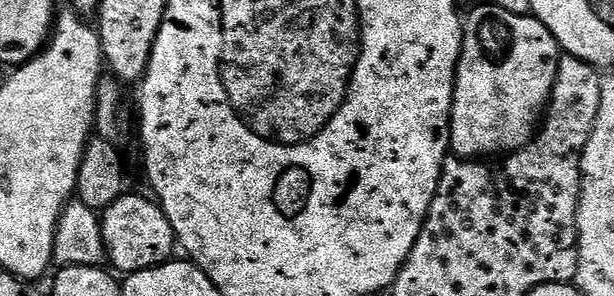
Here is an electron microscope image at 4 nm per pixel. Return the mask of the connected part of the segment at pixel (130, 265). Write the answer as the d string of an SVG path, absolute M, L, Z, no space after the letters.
M124 194L100 213L106 258L115 273L129 274L157 268L159 264L167 263L175 255L176 241L172 226L162 213L161 206L147 196Z

